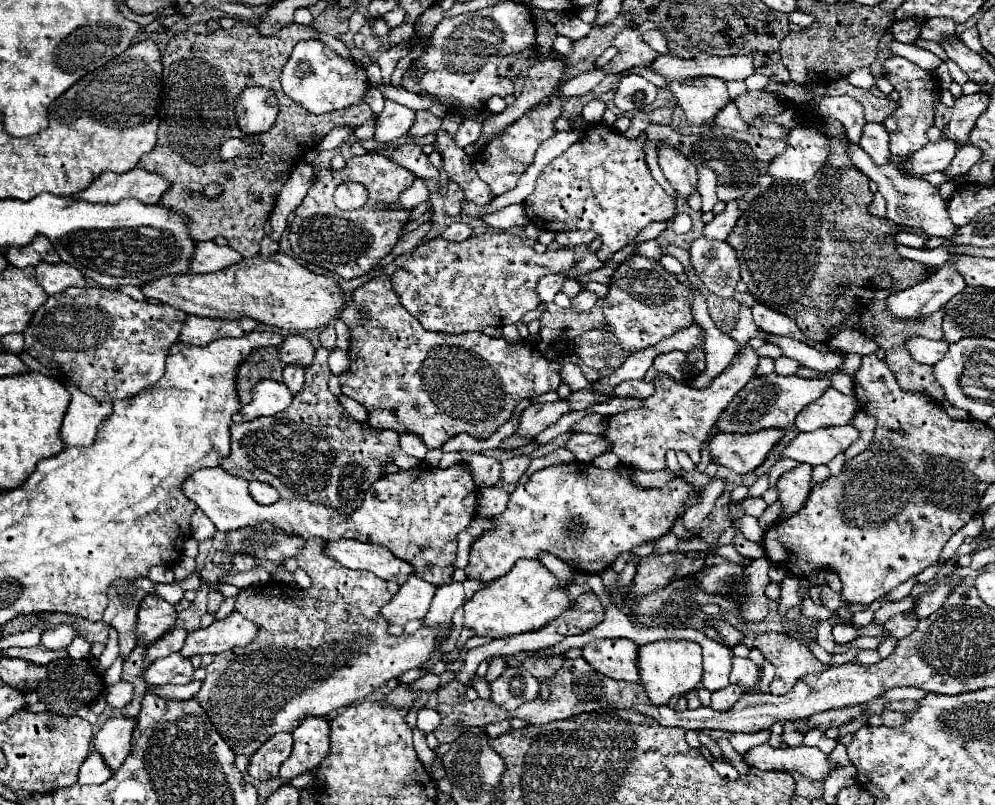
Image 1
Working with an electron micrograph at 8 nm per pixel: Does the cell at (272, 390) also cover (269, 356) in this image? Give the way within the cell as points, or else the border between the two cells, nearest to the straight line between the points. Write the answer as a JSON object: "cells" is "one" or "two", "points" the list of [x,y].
{"cells":"two","points":[[242,404],[247,404],[251,402],[251,389],[260,380],[282,380]]}

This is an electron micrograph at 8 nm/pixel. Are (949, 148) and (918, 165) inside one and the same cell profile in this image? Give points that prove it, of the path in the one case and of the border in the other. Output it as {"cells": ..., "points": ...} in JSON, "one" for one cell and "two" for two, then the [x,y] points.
{"cells":"one","points":[[919,161]]}

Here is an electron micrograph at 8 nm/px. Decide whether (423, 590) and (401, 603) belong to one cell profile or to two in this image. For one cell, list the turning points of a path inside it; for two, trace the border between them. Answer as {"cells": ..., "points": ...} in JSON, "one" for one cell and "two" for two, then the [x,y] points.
{"cells":"one","points":[[412,601]]}

